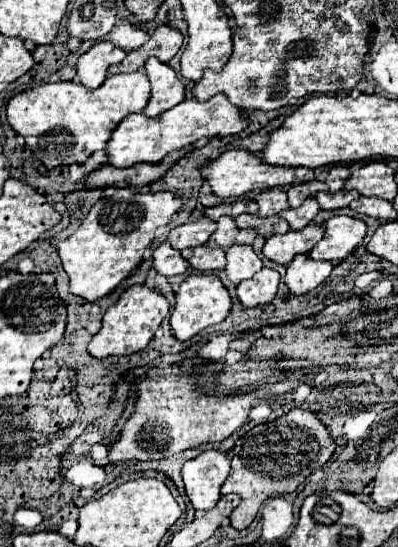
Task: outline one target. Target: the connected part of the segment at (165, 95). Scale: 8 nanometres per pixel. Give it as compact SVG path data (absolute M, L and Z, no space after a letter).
M149 58L145 62L145 72L151 80L151 98L143 110L145 116L159 116L183 102L185 88L169 64L159 62L157 58Z

